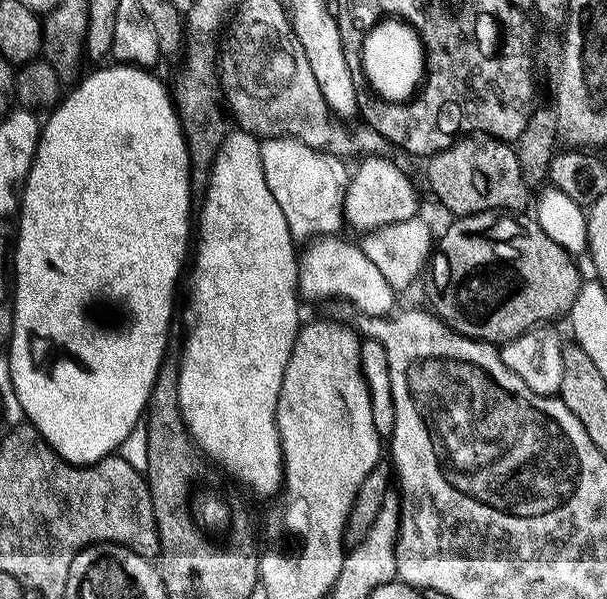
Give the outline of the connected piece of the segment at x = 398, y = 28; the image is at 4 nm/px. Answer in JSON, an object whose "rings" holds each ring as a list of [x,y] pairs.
{"rings":[[[396,18],[382,20],[371,28],[362,51],[363,72],[372,92],[384,101],[407,104],[426,78],[426,53],[423,41],[411,25]]]}

